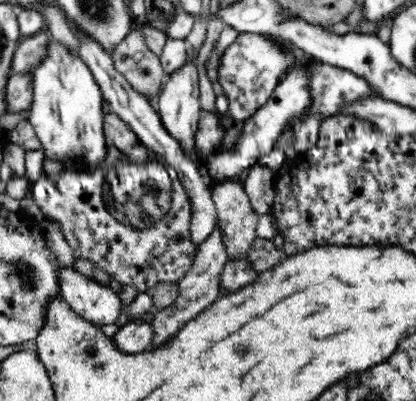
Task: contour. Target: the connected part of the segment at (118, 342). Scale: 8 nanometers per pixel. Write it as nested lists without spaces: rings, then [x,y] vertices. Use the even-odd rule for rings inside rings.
[[[141,320],[129,321],[122,325],[112,335],[114,344],[117,349],[123,353],[141,353],[151,347],[153,339],[153,326],[151,323]]]

